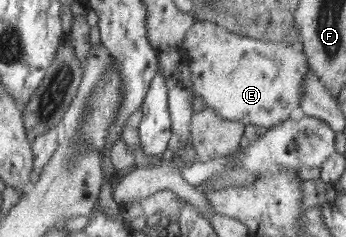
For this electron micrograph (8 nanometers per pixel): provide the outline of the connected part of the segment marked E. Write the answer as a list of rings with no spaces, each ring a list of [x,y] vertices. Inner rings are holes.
[[[213,20],[196,21],[184,36],[181,53],[183,63],[189,68],[192,77],[193,90],[204,100],[208,109],[213,109],[230,121],[240,121],[248,128],[253,125],[260,128],[271,127],[289,119],[291,111],[300,106],[300,96],[310,69],[304,51],[297,53],[293,51],[292,46],[293,42],[272,42],[246,34],[233,34],[218,26]]]

